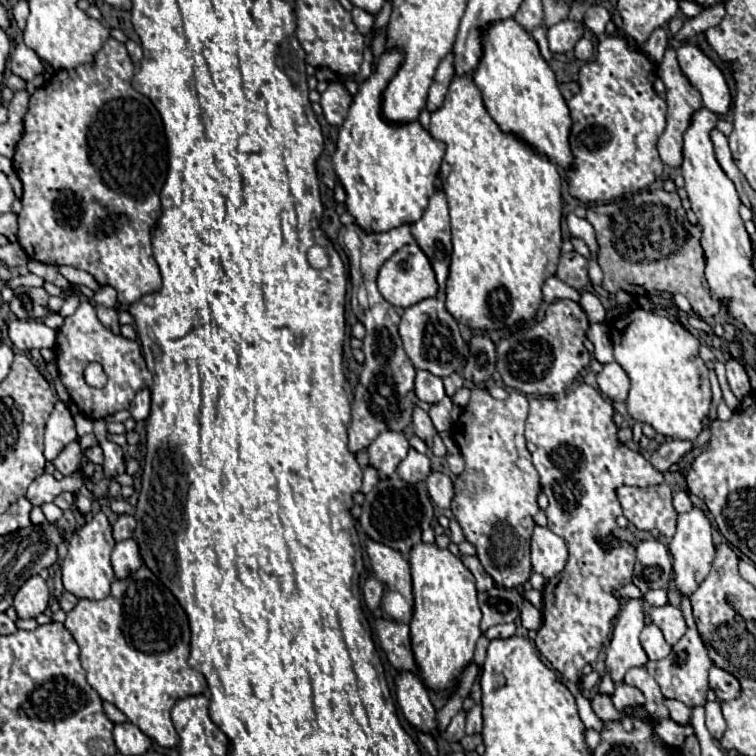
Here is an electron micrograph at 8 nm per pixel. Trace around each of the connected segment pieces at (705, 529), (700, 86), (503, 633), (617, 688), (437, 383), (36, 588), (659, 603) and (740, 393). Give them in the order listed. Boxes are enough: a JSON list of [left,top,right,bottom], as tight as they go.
[[668,505,714,595],[678,43,732,115],[484,623,516,639],[612,685,644,709],[414,369,444,405],[14,575,50,619],[646,589,668,607],[726,357,750,399]]

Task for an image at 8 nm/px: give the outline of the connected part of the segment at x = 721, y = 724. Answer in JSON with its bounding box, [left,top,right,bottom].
[704,701,726,739]

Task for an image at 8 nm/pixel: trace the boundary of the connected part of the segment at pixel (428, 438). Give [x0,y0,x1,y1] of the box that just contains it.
[414,405,436,447]

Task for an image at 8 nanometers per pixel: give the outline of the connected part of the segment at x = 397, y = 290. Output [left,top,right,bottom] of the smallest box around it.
[378,243,436,307]

